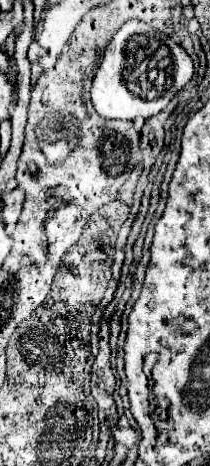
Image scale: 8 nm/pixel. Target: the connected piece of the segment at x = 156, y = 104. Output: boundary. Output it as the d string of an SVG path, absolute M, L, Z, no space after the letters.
M134 18L122 24L122 28L112 36L112 40L104 50L102 62L94 74L92 88L90 88L92 106L102 118L134 120L136 116L142 116L144 120L148 120L154 114L158 114L162 108L166 108L166 104L176 96L176 92L190 82L192 74L194 74L192 58L186 54L186 50L180 44L176 44L170 36L158 32L150 24Z

